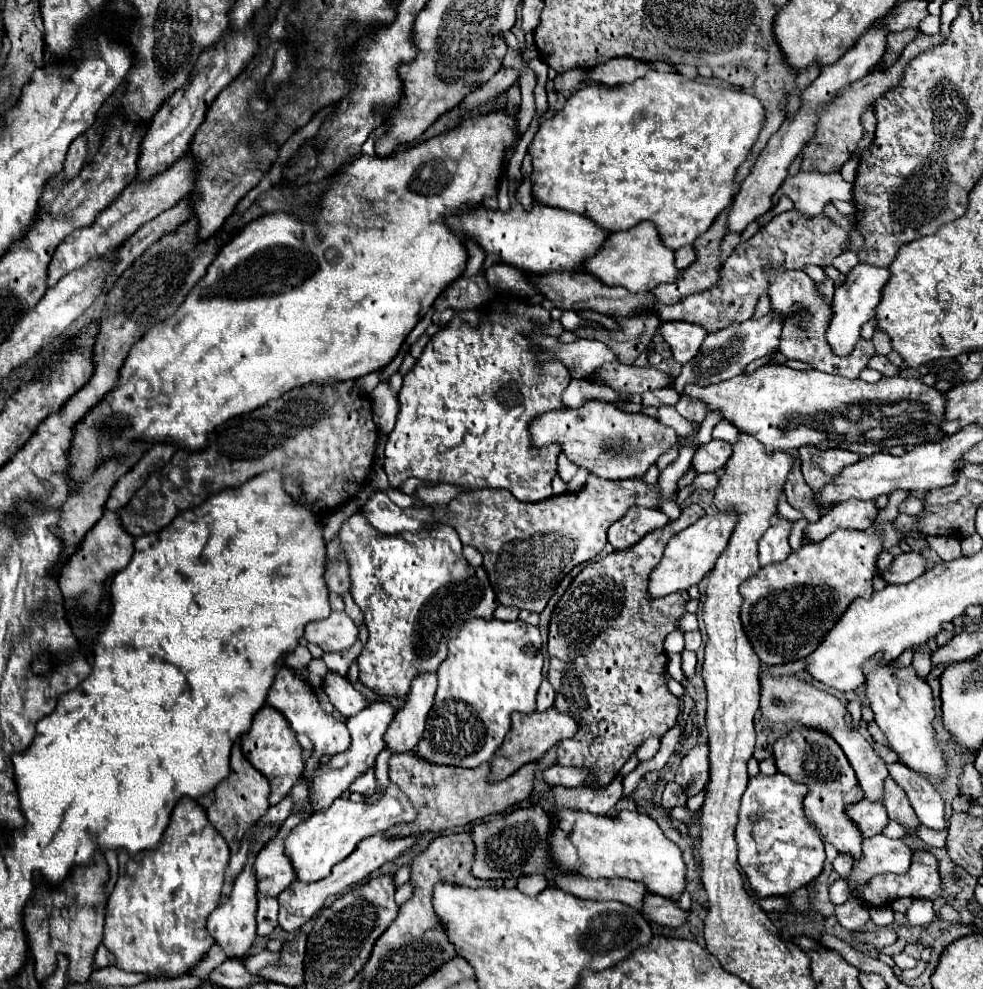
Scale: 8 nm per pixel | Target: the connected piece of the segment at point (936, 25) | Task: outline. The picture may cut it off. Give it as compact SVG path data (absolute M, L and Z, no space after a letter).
M928 15L918 26L919 30L927 35L936 35L940 32L940 16Z

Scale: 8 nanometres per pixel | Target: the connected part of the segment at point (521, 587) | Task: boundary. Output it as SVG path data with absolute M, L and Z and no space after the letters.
M589 475L583 489L577 493L557 495L537 503L521 503L505 489L479 489L459 493L449 505L435 505L435 517L441 523L451 525L463 545L475 547L483 555L483 569L493 581L495 593L501 605L527 609L533 613L541 613L553 595L557 583L579 563L589 561L599 555L599 551L607 545L607 529L615 519L621 519L631 506L657 507L657 483L647 485L643 479L623 479L623 481L605 481L595 475Z

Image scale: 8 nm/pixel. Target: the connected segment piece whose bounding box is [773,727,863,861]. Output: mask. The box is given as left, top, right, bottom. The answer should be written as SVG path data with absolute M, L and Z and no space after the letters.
M797 727L797 729L789 731L787 735L779 737L773 747L775 747L773 755L775 755L777 769L781 773L785 773L787 777L791 777L793 781L805 783L809 787L809 793L803 801L805 815L809 821L815 823L819 835L825 837L827 841L831 841L837 847L837 851L851 853L855 857L855 861L859 861L863 837L861 837L859 829L855 827L855 823L851 823L845 817L845 807L861 801L863 791L853 775L849 761L845 759L845 753L837 745L837 741L829 735L825 735L823 731L809 729L809 727Z

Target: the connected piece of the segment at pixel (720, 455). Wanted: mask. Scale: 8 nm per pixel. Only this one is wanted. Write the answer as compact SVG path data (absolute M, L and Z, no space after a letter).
M711 441L707 445L701 445L693 455L693 469L697 473L719 471L721 467L725 467L731 453L733 453L733 449L725 441Z

